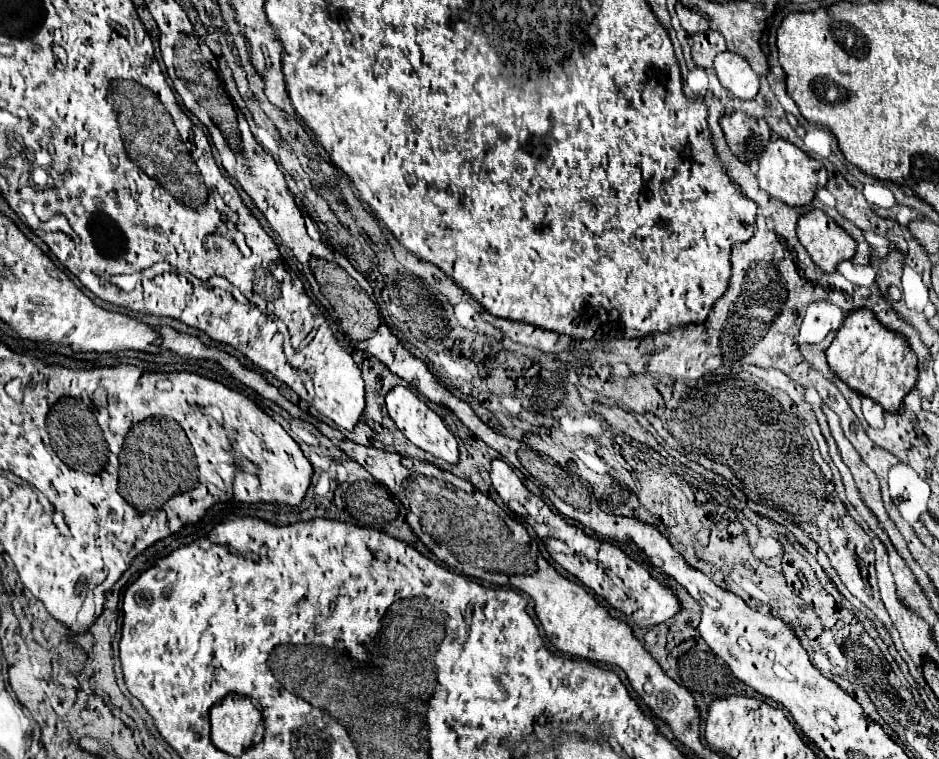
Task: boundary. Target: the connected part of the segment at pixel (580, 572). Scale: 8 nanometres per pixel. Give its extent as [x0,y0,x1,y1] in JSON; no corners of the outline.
[491,458,679,628]

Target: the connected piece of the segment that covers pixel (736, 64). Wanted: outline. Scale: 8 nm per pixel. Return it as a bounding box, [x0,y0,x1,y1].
[713,52,759,100]

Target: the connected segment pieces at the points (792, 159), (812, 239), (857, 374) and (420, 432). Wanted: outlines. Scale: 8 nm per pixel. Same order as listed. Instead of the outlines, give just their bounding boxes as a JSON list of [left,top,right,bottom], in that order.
[[757,138,827,206],[797,210,855,274],[827,308,917,412],[385,386,459,464]]

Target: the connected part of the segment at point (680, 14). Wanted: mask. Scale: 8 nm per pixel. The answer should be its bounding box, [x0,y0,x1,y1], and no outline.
[675,4,709,36]

